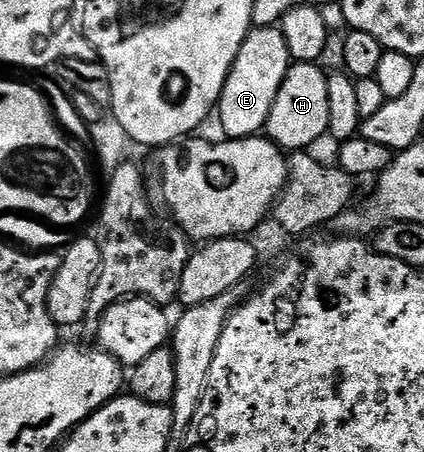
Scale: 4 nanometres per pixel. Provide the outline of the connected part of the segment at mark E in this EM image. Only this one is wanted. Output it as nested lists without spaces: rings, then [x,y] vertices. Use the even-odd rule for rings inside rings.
[[[251,27],[244,38],[244,46],[240,46],[240,54],[236,54],[236,62],[232,62],[232,70],[218,99],[216,120],[218,116],[225,139],[243,140],[259,135],[265,129],[268,114],[272,114],[272,102],[276,102],[276,94],[280,94],[280,86],[284,86],[291,63],[288,42],[284,42],[281,27]]]

